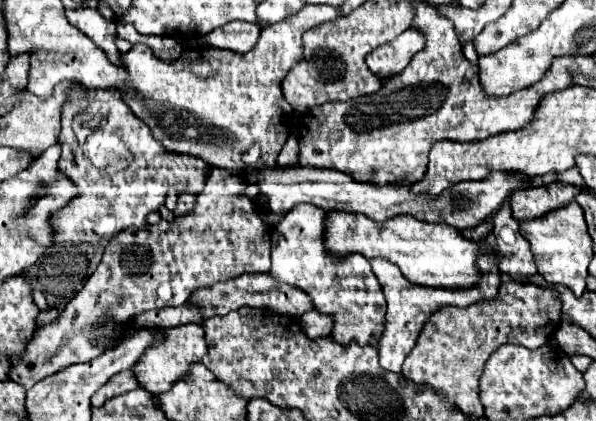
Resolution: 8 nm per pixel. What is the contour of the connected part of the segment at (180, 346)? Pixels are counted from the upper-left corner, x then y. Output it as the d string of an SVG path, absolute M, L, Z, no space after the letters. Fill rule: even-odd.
M200 324L164 328L162 332L166 332L166 342L154 344L154 348L146 348L146 352L140 356L138 364L134 364L130 368L134 372L134 378L140 384L140 388L144 388L152 394L166 392L174 382L178 382L178 378L186 376L186 372L190 372L190 366L200 362L208 350L206 342L204 342L204 330Z

